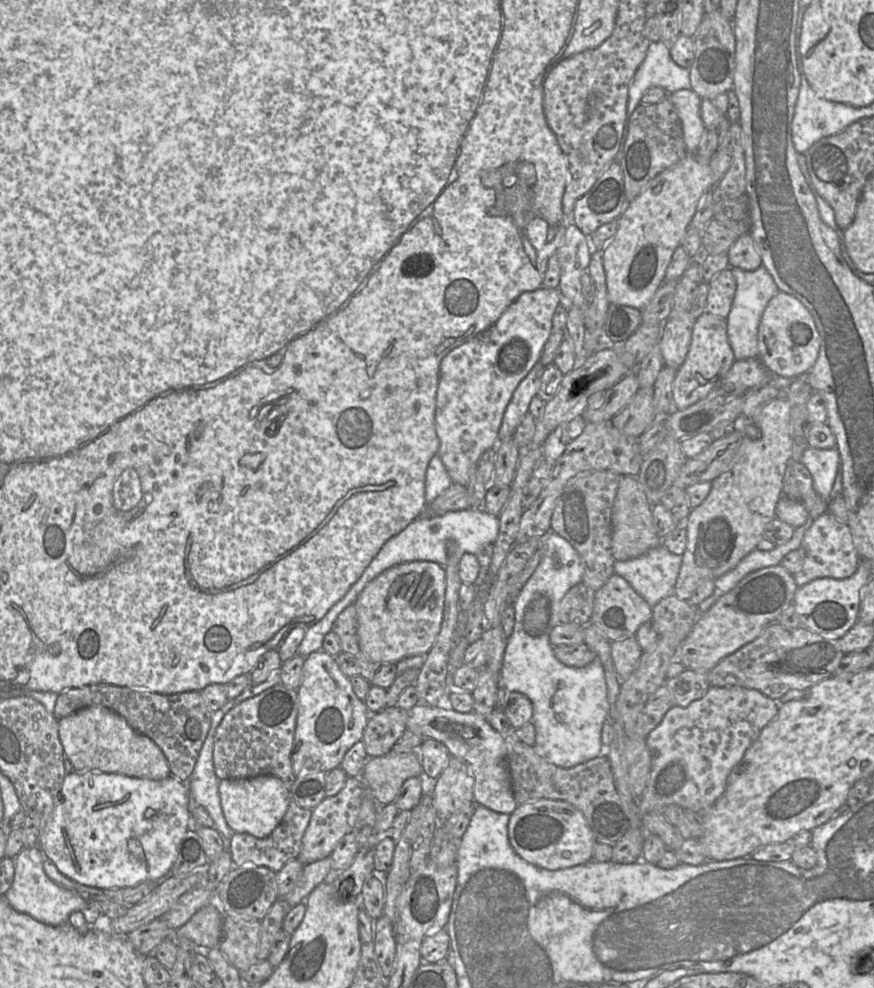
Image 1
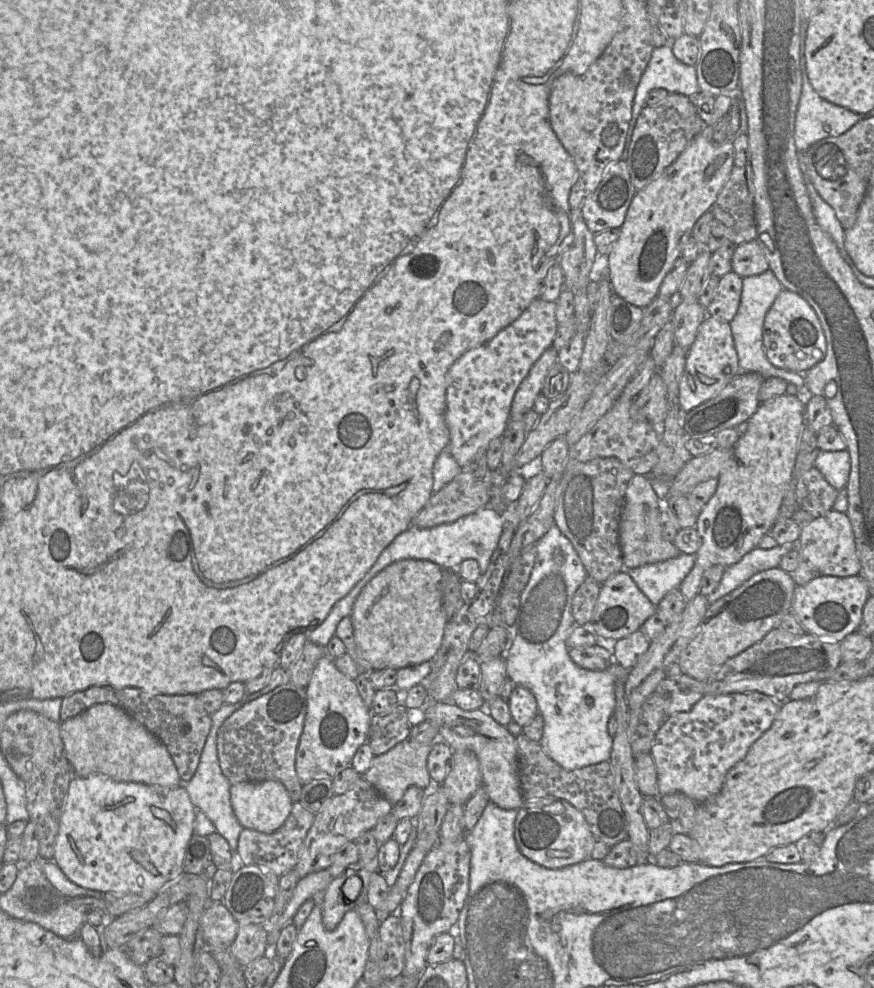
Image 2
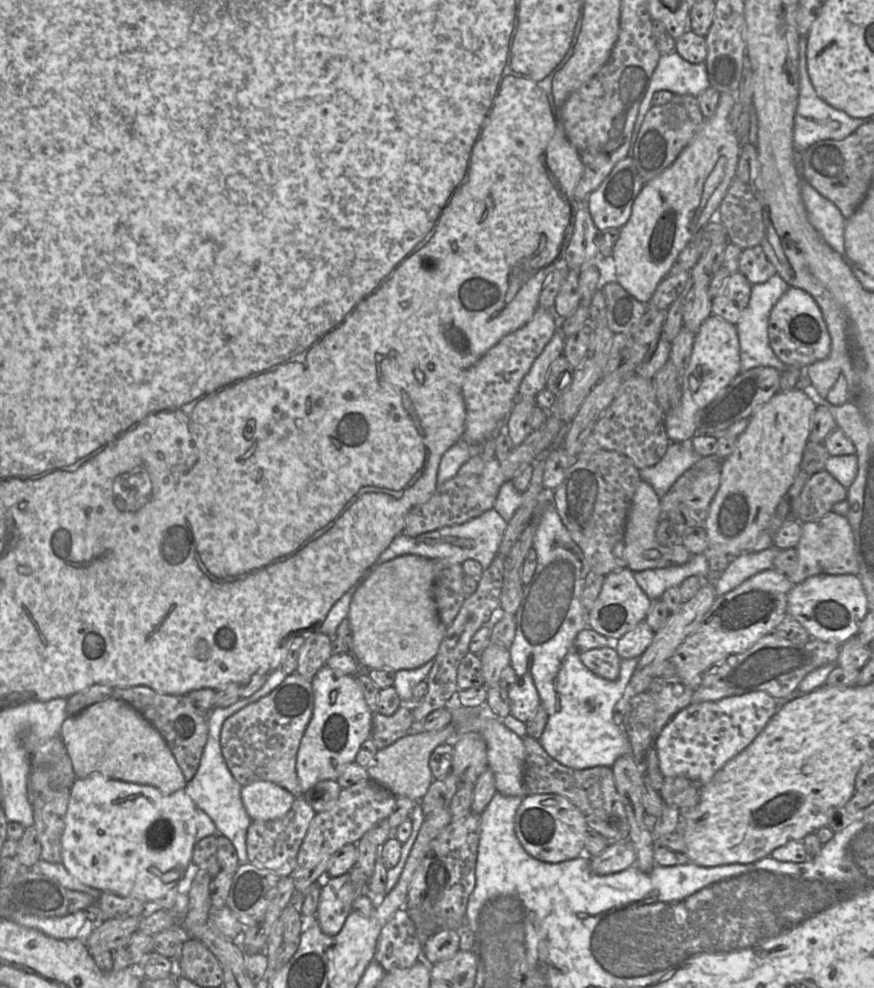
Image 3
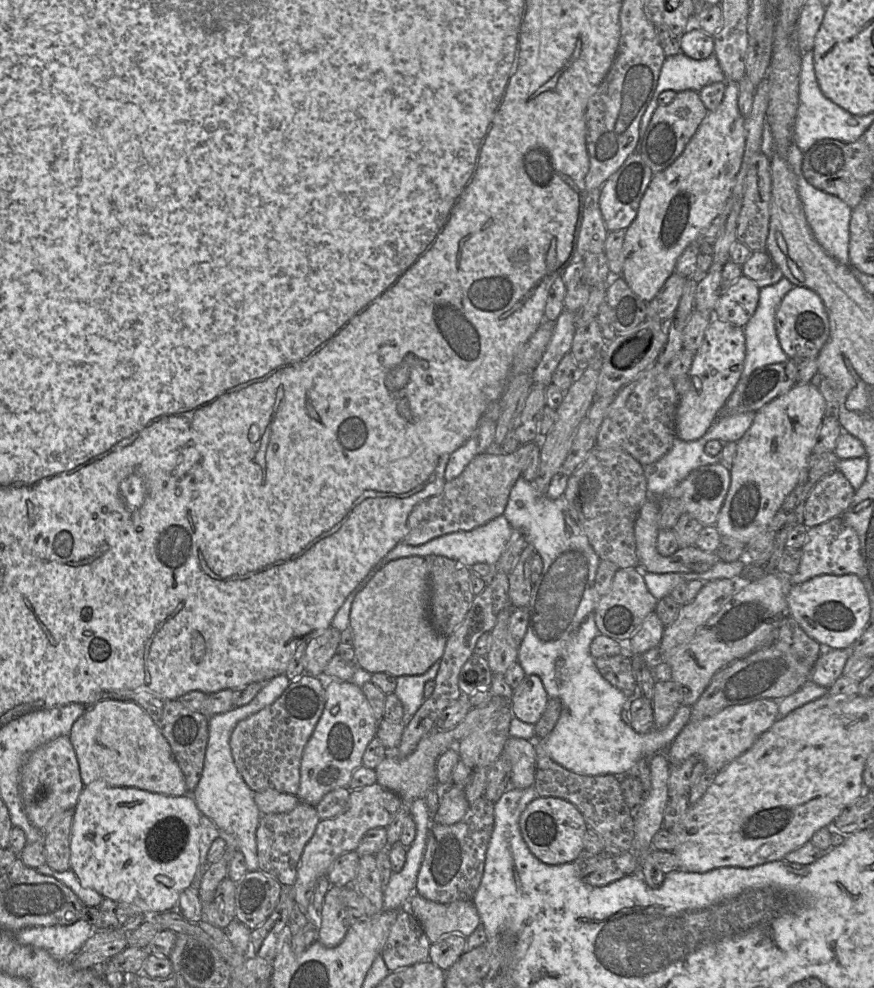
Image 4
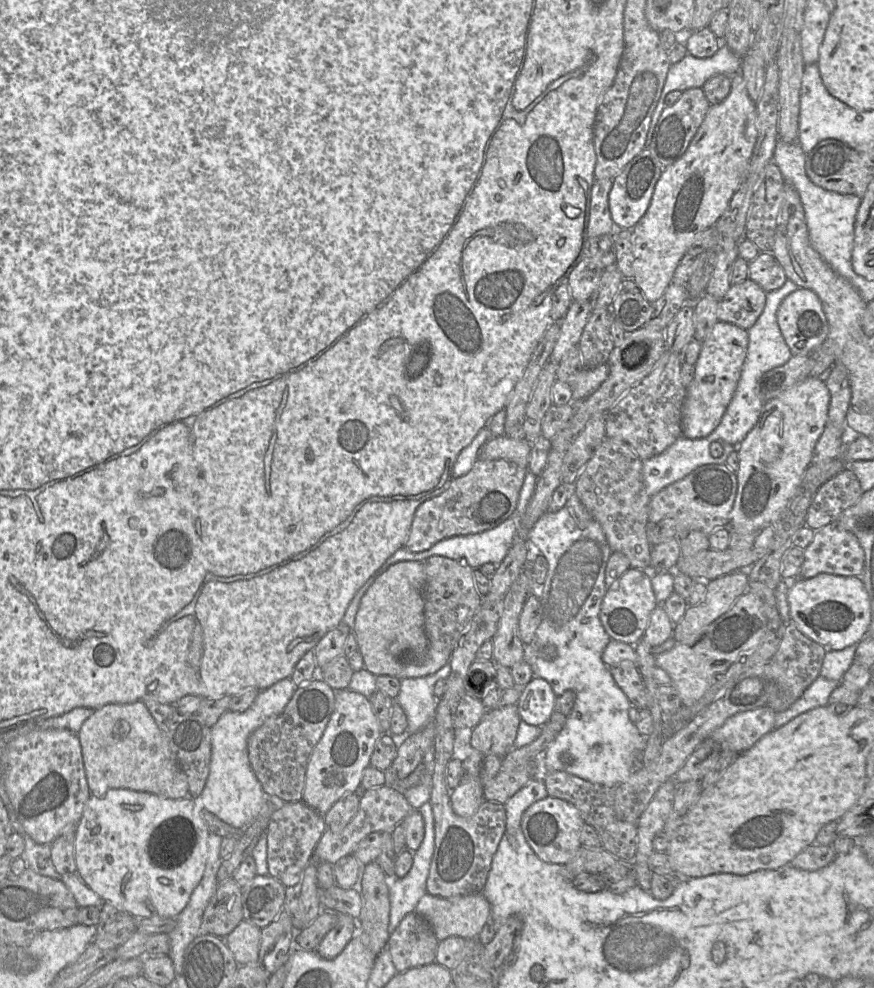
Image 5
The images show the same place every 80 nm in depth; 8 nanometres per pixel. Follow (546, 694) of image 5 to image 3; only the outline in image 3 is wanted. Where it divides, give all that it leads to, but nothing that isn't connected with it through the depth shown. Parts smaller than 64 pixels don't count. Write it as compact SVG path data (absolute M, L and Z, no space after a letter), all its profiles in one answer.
M529 673L519 677L508 695L510 714L524 723L531 720L541 707L539 693Z

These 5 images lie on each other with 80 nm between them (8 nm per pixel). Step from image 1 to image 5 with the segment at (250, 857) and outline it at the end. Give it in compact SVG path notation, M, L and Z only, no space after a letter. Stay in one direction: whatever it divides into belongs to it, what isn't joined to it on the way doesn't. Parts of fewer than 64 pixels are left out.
M270 801L275 809L266 827L267 863L269 875L285 888L301 883L304 869L310 862L314 849L327 826L323 815L309 807L304 801Z

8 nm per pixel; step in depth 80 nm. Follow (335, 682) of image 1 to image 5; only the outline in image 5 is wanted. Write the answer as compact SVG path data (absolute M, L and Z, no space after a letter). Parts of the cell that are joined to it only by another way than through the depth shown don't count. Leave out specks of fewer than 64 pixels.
M350 689L335 690L335 706L325 731L316 744L307 765L302 801L324 815L333 804L347 793L359 790L364 770L370 766L370 758L377 740L383 734L369 699Z

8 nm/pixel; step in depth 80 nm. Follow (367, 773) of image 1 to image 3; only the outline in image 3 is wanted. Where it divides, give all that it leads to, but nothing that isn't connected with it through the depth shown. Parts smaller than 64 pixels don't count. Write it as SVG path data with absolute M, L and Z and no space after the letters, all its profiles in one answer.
M454 724L440 731L408 734L391 746L378 750L373 765L367 768L369 780L375 781L396 797L407 797L420 802L434 780L429 766L432 752L442 744L454 745L459 737L460 730Z

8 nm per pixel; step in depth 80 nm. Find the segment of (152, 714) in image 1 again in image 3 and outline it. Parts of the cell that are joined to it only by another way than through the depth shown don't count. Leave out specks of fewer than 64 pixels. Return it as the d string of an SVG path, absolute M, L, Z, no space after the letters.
M90 687L84 691L60 697L67 698L66 713L68 717L106 700L122 700L131 704L164 738L186 782L190 782L197 773L209 734L209 712L195 707L186 694L159 693L148 687Z

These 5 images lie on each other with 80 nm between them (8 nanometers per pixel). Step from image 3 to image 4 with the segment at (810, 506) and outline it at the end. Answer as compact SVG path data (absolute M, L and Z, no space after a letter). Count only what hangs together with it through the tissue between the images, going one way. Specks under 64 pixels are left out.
M840 471L827 474L811 490L804 505L804 525L811 528L842 516L850 507L855 489Z

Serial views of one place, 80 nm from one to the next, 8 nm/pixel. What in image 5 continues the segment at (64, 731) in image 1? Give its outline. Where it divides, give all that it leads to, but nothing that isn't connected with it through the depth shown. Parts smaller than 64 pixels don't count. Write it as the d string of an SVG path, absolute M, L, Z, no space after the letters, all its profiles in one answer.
M142 701L97 707L83 723L77 736L91 795L101 797L110 789L148 792L171 799L182 799L189 795L187 777Z

